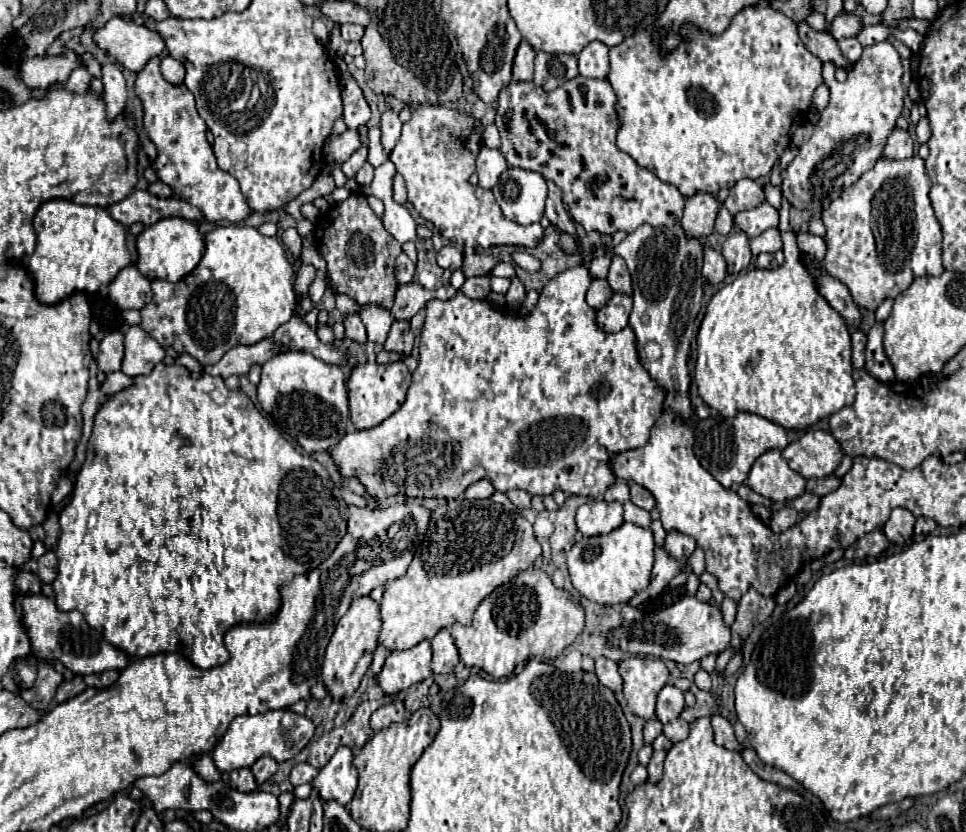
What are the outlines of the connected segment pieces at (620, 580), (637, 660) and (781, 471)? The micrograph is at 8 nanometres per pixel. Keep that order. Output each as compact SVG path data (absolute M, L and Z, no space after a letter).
M624 522L610 534L580 538L566 552L568 572L572 586L588 600L598 604L624 604L634 594L642 592L650 584L650 572L654 564L654 538L652 530L638 528Z
M630 656L618 662L618 672L624 680L622 692L632 714L644 720L654 718L656 696L670 680L664 662L652 656Z
M768 450L754 462L746 486L774 502L788 502L806 492L806 480L786 464L780 450Z

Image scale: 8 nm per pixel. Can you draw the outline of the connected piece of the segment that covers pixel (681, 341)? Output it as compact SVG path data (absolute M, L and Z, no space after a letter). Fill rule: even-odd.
M680 222L668 228L652 228L650 224L642 224L614 246L614 254L626 260L632 274L634 308L630 314L630 326L638 340L640 360L648 374L662 388L666 388L668 396L664 408L676 412L678 416L684 416L682 420L686 420L692 410L688 398L690 374L686 368L686 360L690 352L690 340L694 336L694 318L702 304L704 244L698 238L688 238ZM648 342L656 342L662 348L662 356L658 360L646 358L644 346Z

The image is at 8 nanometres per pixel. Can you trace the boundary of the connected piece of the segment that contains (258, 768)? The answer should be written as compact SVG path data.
M262 756L252 764L252 772L254 772L258 784L268 782L276 774L276 770L278 770L278 762L272 756Z

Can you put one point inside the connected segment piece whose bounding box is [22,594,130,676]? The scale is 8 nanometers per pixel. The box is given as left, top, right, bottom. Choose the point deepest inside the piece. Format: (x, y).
(55, 635)

